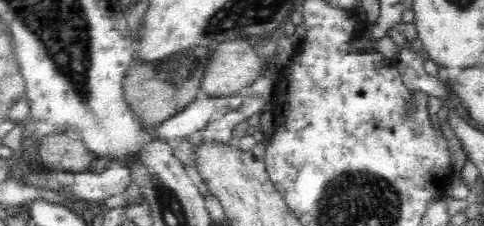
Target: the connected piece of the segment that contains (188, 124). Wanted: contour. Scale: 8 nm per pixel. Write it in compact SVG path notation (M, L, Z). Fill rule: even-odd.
M197 98L176 116L164 121L163 125L157 128L157 135L166 138L171 144L191 137L192 133L201 131L216 117L217 104L218 98Z

